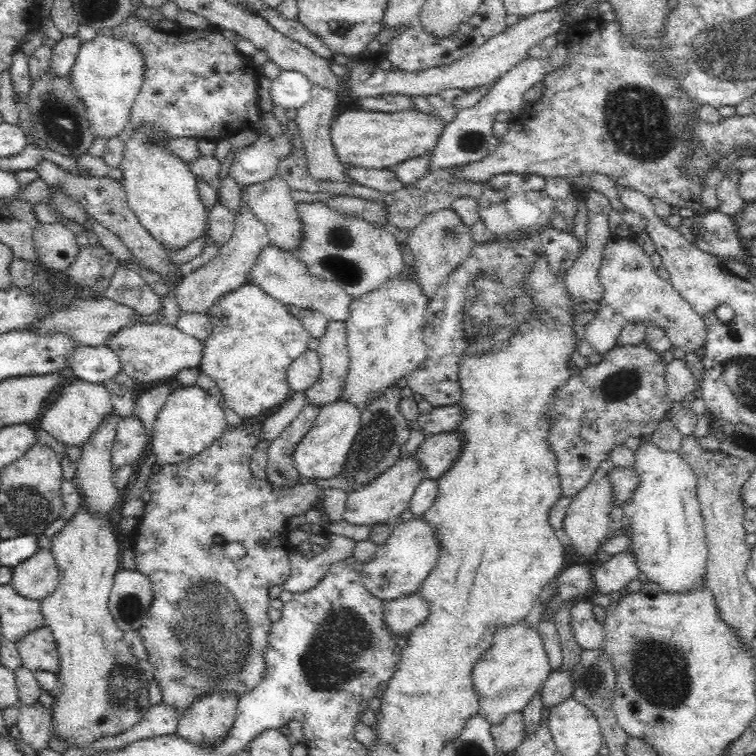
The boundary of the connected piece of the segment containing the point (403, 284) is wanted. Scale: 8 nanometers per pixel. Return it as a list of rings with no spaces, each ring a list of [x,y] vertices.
[[[403,266],[402,272],[400,272],[400,276],[397,276],[396,279],[388,280],[387,282],[384,282],[377,290],[364,294],[361,298],[354,299],[350,304],[350,314],[345,320],[347,332],[347,346],[349,350],[349,367],[344,381],[344,388],[342,389],[342,394],[340,395],[339,400],[346,400],[350,404],[354,404],[357,410],[360,411],[364,410],[364,406],[366,406],[366,404],[368,404],[368,402],[370,402],[372,398],[376,398],[376,396],[382,396],[382,392],[384,392],[386,388],[390,388],[390,386],[394,387],[398,380],[402,380],[402,378],[410,374],[412,370],[416,370],[416,368],[420,366],[420,363],[426,360],[426,356],[428,354],[427,345],[424,343],[423,339],[423,318],[425,312],[427,311],[428,298],[422,293],[420,285],[418,285],[417,276],[406,275],[406,273],[403,273],[404,268],[405,266]]]

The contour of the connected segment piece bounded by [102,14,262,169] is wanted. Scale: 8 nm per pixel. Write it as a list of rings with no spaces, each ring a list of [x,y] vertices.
[[[130,14],[122,24],[118,24],[118,26],[114,26],[111,29],[111,35],[119,38],[120,40],[130,40],[132,44],[136,45],[136,48],[140,49],[142,56],[144,56],[144,68],[143,72],[143,81],[141,84],[140,92],[132,105],[132,110],[130,111],[130,116],[128,117],[126,126],[123,128],[122,132],[116,137],[112,137],[108,141],[108,148],[106,148],[106,152],[102,152],[102,161],[108,165],[110,168],[121,168],[123,159],[124,159],[124,150],[125,145],[128,143],[128,138],[132,135],[132,132],[136,130],[136,128],[140,128],[143,126],[144,128],[148,128],[148,126],[157,126],[157,128],[161,128],[168,136],[171,138],[180,138],[180,137],[188,137],[188,138],[218,138],[224,139],[231,137],[236,131],[242,129],[253,129],[255,132],[262,128],[262,121],[260,121],[260,116],[262,116],[262,110],[258,107],[256,88],[258,87],[258,69],[254,66],[254,61],[252,61],[252,57],[246,57],[246,55],[242,54],[242,52],[238,51],[236,48],[236,44],[232,43],[223,38],[222,33],[219,28],[208,27],[206,29],[189,29],[180,27],[181,31],[177,31],[176,29],[173,31],[165,32],[159,30],[155,27],[150,27],[143,21],[143,17],[134,16]]]

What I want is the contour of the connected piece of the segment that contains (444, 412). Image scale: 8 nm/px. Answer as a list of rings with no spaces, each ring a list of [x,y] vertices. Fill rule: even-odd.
[[[458,405],[433,407],[430,414],[421,414],[411,421],[411,428],[420,428],[428,436],[456,431],[464,420],[464,411]]]

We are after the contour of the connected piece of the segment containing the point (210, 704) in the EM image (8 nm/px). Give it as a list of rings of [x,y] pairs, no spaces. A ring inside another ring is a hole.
[[[208,692],[181,712],[177,733],[194,745],[215,745],[227,736],[236,718],[239,696]]]

